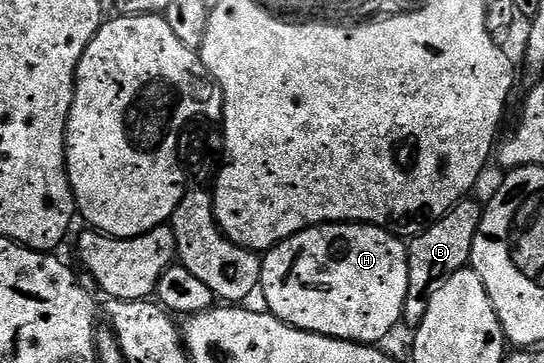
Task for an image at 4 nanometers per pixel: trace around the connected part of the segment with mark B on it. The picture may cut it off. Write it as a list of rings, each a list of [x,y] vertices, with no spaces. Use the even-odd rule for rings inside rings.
[[[463,199],[432,225],[427,225],[408,245],[408,295],[404,299],[402,321],[417,327],[428,315],[428,303],[432,295],[456,271],[467,268],[472,255],[472,243],[480,227],[483,206],[471,199]]]

